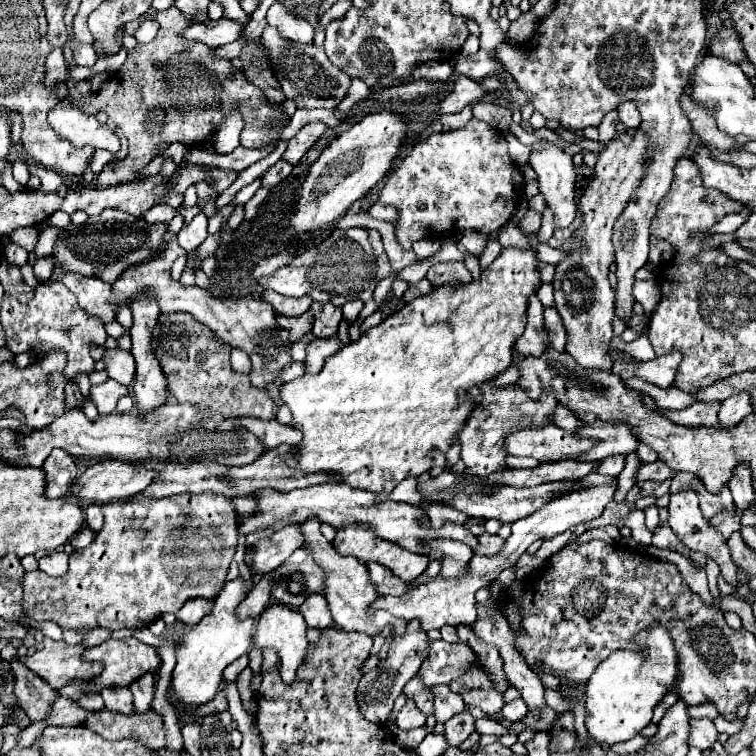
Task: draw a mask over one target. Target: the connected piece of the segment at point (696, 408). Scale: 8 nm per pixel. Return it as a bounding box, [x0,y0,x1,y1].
[659,403,721,427]

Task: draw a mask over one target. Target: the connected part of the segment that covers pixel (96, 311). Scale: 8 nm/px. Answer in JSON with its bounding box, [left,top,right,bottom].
[61,273,117,323]

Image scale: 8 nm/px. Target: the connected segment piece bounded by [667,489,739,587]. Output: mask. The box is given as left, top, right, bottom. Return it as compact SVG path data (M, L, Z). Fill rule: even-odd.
M679 491L679 493L671 493L669 495L669 527L679 535L679 539L693 551L701 551L701 553L707 553L711 559L717 561L717 565L721 567L721 575L723 579L729 583L729 585L737 585L737 565L733 563L731 559L731 553L729 553L729 547L727 547L727 539L717 533L715 529L709 527L709 523L705 521L705 517L701 515L701 509L699 509L699 499L697 499L697 493L695 491Z

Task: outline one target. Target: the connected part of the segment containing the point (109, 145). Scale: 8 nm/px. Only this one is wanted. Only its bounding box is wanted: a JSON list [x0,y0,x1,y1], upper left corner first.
[49,101,119,153]

